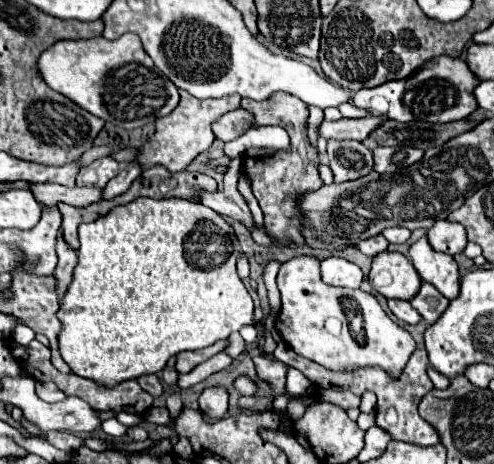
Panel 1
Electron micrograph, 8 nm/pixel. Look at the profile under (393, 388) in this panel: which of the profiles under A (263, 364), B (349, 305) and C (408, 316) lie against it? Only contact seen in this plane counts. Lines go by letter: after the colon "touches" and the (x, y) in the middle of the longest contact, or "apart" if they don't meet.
A: touches (282, 361)
B: touches (347, 369)
C: apart

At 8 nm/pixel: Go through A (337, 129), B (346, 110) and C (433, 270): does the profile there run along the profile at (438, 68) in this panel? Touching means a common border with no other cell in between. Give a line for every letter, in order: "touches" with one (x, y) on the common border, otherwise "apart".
A: touches (380, 114)
B: touches (361, 108)
C: apart

